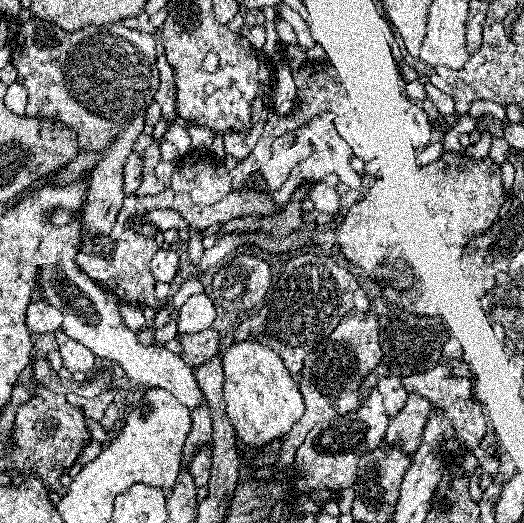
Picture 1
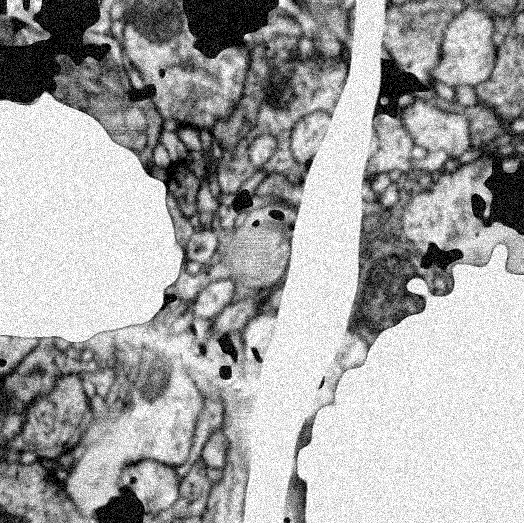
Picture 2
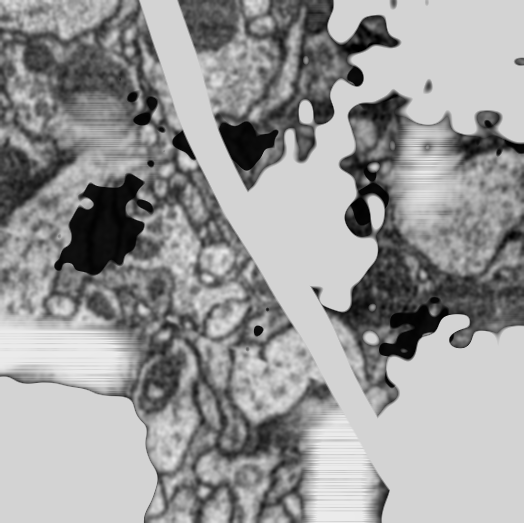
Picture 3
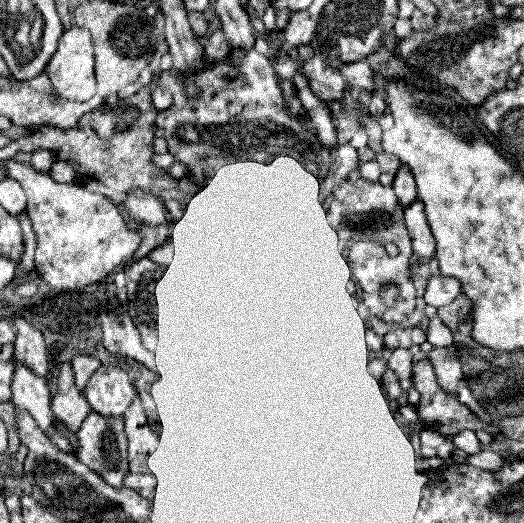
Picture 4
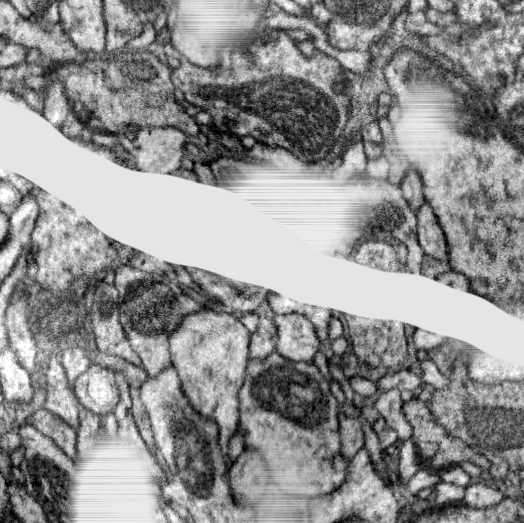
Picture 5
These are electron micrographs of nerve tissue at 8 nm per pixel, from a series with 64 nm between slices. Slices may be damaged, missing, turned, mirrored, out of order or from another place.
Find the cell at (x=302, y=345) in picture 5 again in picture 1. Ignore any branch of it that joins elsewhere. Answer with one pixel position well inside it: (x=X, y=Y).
(x=197, y=315)

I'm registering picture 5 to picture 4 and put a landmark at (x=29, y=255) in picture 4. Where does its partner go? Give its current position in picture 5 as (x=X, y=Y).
(x=22, y=256)

